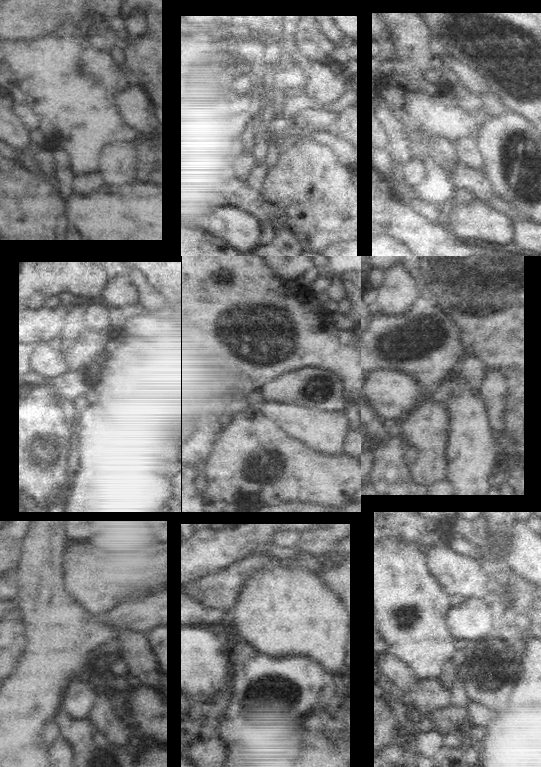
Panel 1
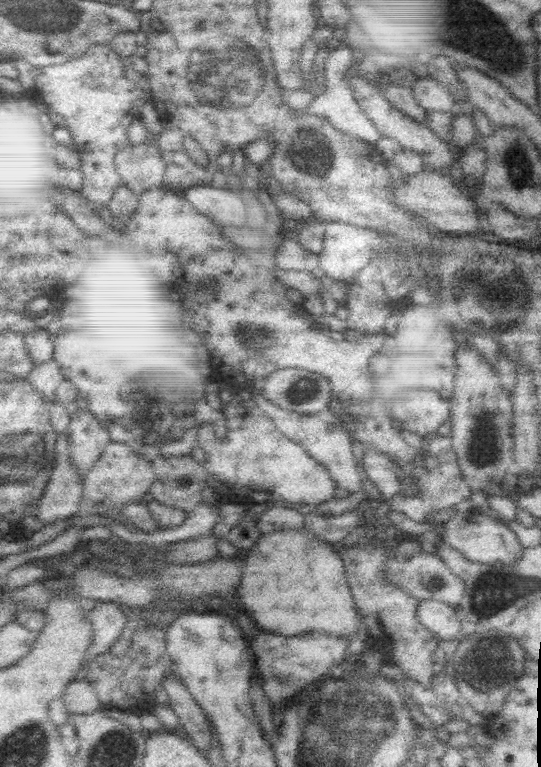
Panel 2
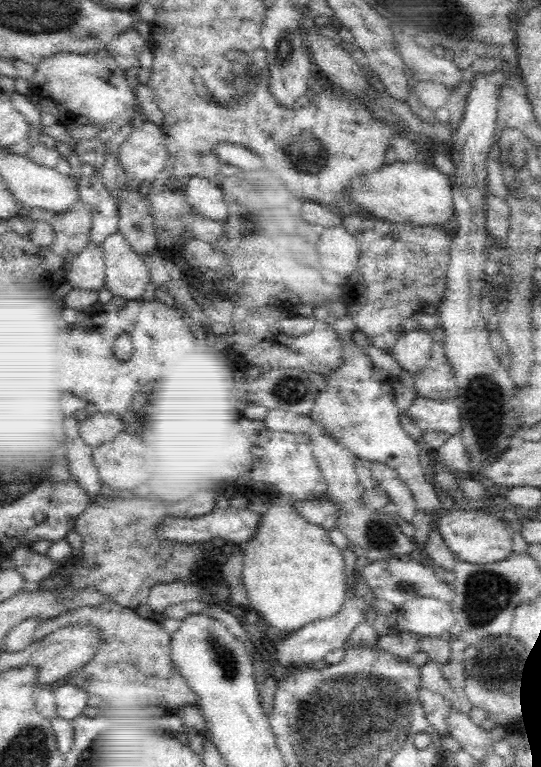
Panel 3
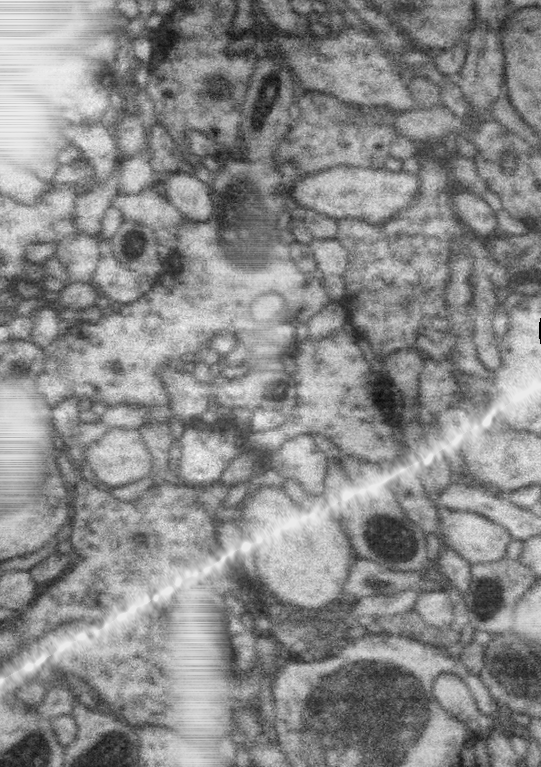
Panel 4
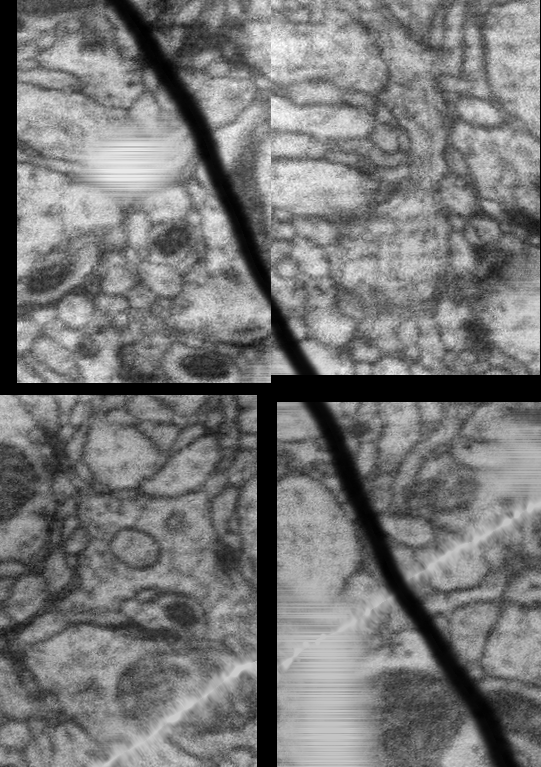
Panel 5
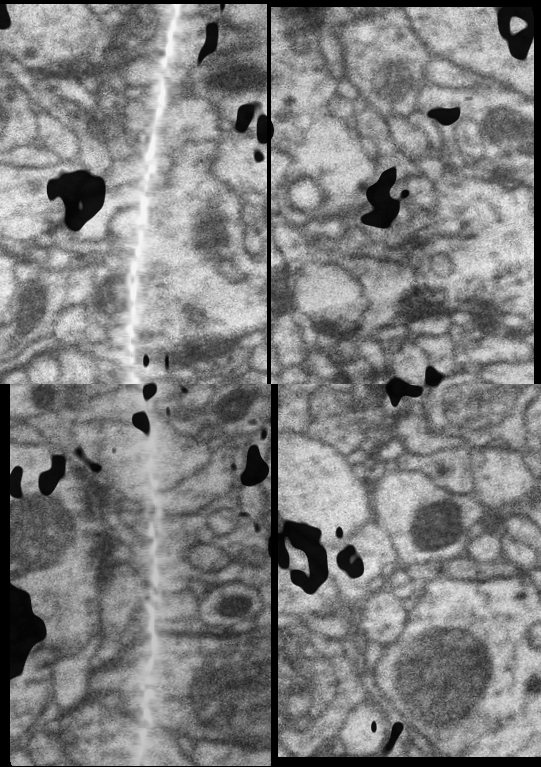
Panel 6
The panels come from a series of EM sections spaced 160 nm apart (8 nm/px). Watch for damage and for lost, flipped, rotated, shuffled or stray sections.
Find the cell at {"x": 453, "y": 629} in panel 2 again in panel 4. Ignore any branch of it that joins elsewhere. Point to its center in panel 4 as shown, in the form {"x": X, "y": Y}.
{"x": 435, "y": 608}

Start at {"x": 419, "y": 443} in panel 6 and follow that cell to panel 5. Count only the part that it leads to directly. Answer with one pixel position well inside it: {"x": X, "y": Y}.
{"x": 409, "y": 531}

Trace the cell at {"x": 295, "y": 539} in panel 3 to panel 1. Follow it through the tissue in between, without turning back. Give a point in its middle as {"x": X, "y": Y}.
{"x": 285, "y": 612}

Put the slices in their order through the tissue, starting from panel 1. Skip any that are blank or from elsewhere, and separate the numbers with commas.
1, 2, 3, 4, 5, 6

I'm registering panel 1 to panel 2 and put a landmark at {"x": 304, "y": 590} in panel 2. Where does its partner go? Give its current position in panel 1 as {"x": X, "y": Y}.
{"x": 293, "y": 603}

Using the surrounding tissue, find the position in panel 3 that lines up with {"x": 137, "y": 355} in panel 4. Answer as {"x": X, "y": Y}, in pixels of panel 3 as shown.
{"x": 144, "y": 351}

